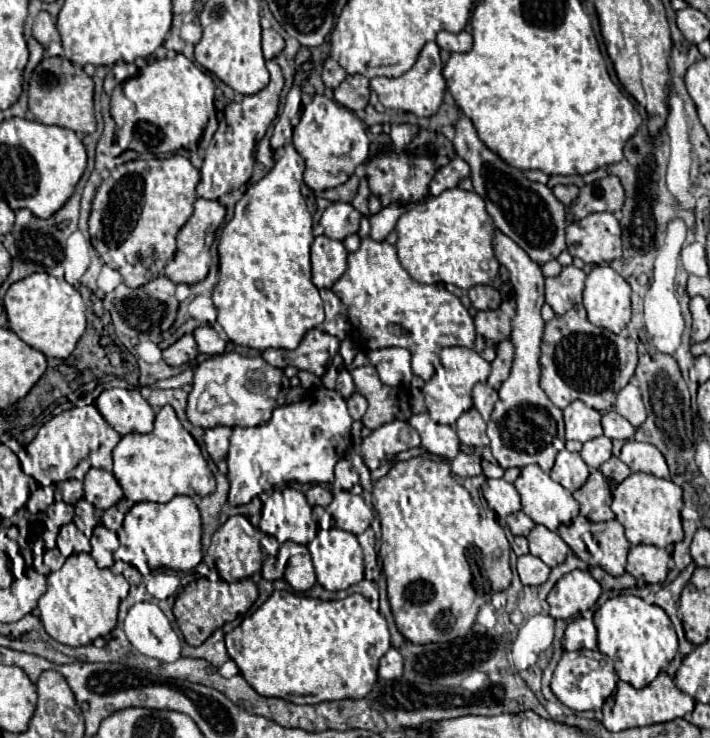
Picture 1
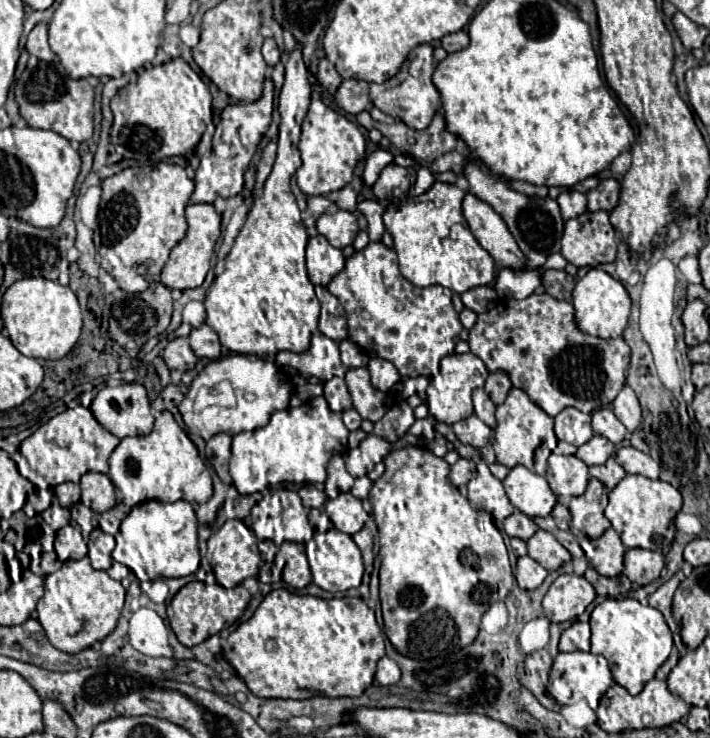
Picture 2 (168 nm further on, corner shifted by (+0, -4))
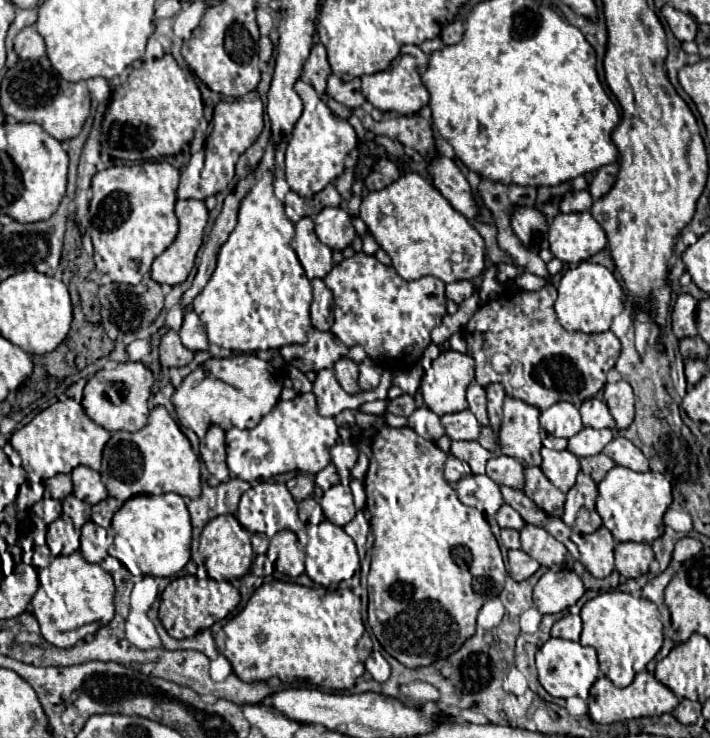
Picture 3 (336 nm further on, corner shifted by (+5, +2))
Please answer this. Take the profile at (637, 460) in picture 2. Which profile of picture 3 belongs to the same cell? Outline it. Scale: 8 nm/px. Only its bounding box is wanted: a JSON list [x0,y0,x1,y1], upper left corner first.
[602,437,650,473]

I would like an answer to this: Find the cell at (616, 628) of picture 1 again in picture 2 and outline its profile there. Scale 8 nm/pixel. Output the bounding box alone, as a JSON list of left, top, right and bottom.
[591,599,673,695]

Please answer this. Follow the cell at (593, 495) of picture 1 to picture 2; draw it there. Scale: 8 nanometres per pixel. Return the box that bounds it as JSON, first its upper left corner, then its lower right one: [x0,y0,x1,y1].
[569,477,611,539]

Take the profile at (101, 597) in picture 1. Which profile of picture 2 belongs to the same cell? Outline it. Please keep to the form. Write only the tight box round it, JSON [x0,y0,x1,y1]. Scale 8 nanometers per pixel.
[37,557,123,655]

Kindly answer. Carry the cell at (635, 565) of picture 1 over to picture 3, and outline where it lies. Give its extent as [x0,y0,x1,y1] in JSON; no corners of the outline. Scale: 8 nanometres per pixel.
[614,543,654,579]

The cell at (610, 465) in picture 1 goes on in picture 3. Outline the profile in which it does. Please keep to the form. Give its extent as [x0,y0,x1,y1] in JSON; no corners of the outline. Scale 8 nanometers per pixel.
[580,453,616,483]

